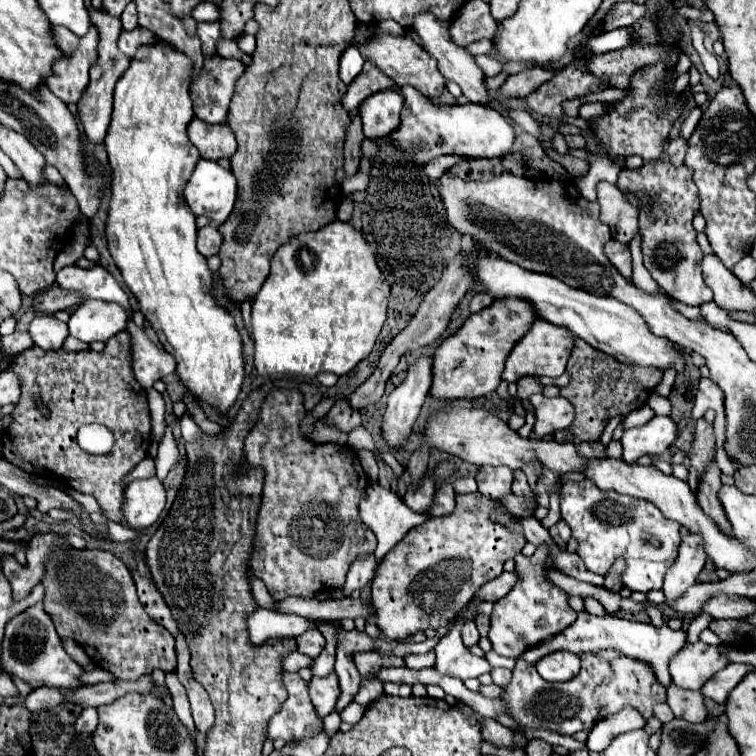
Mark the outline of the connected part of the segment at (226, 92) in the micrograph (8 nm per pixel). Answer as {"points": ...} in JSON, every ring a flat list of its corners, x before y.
{"points":[[213,57,205,59,199,77,191,85,195,115,207,123,223,123,227,119,229,101,245,65,237,59]]}

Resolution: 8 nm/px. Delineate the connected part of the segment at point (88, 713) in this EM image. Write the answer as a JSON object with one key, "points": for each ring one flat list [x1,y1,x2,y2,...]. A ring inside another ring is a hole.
{"points":[[85,707,83,713,79,715,77,723,75,723,75,731,81,733,81,735,87,735,87,733,93,733,97,729,97,723,99,723,99,715,97,715,97,709,93,707]]}

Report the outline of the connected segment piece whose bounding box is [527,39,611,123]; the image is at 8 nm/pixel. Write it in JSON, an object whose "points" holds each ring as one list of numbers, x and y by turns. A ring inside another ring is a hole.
{"points":[[587,39,575,47,573,61,571,61,567,67,563,67,561,71,557,71,551,81,543,83,539,89,535,89,535,91,527,97,527,105,529,105,529,111,531,111,533,115,537,113,539,117,547,117,547,119,553,121,553,123,563,123,563,121,565,121,565,111,563,111,563,103,565,103,565,101,581,99,581,97,585,97,585,95,589,95,589,93,605,91,605,89,611,87,607,79,595,77,595,73,591,73,591,71,587,69,587,59,591,59,593,53,589,51,589,47,587,47,585,43,587,43]]}

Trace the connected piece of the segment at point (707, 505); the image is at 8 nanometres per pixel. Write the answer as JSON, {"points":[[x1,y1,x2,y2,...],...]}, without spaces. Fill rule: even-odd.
{"points":[[713,459,713,461,709,463,709,469,703,473,695,495,697,495,697,501,699,501,699,505,703,507,703,511,707,511,707,515,713,517,715,523,717,523,725,533,731,533,731,525,727,523,725,513,723,513,723,507,721,507,721,503,719,503,719,499,717,499,719,487,721,487,721,469,719,469,717,461]]}

